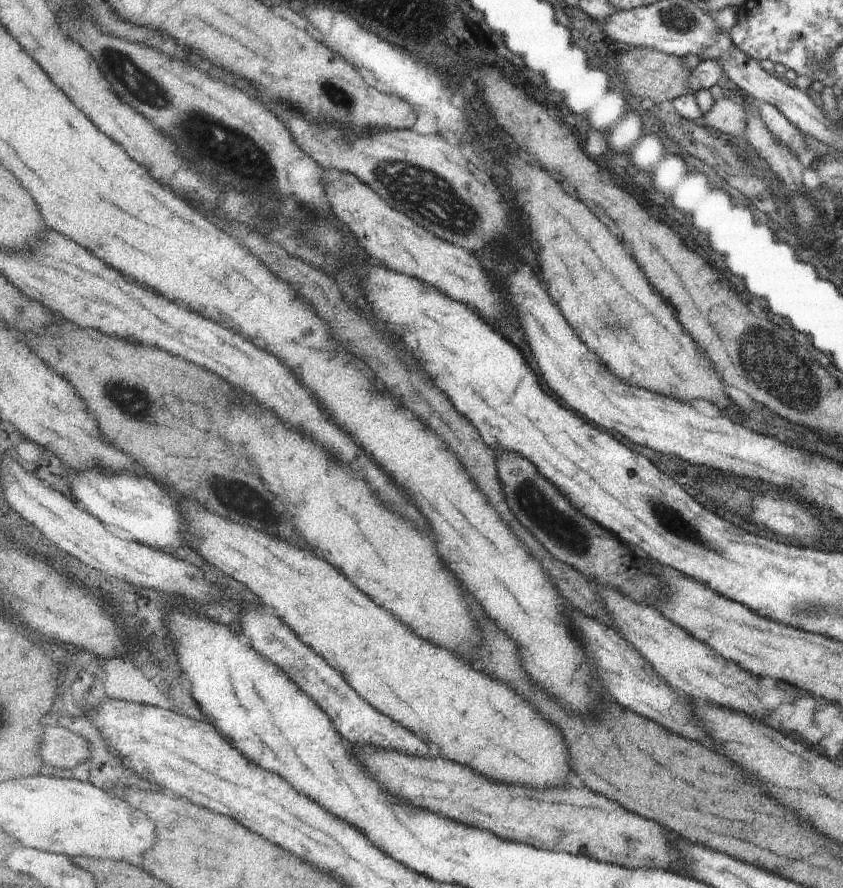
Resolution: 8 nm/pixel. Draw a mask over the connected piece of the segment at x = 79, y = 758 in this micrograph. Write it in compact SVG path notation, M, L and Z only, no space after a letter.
M48 726L42 754L50 766L73 769L93 760L94 747L92 741L73 730L64 726Z

